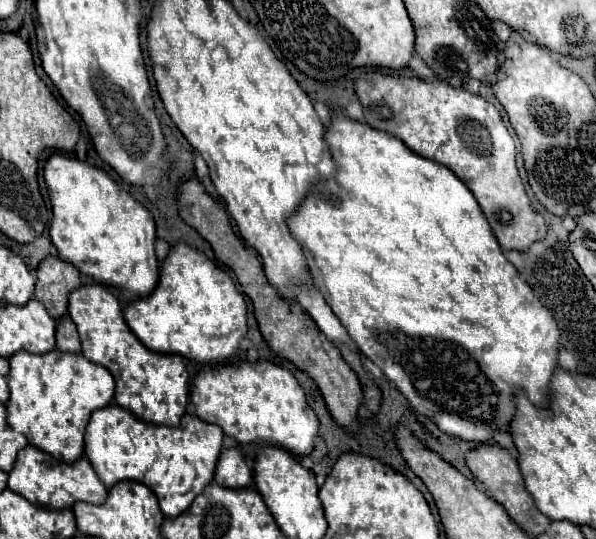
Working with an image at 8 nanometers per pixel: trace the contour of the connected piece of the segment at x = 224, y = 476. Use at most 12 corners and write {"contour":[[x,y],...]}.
{"contour":[[236,448],[220,452],[214,480],[226,488],[252,486]]}

